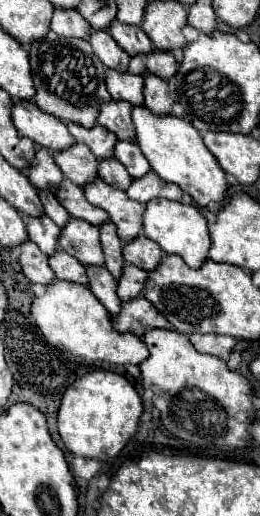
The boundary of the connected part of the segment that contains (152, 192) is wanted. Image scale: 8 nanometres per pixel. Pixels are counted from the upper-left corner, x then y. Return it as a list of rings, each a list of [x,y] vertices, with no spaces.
[[[149,171],[145,177],[131,181],[131,185],[127,187],[127,195],[139,203],[147,203],[149,199],[157,199],[157,197],[179,201],[183,191],[179,189],[179,185],[171,185],[159,179],[159,175],[155,175],[153,171]]]

